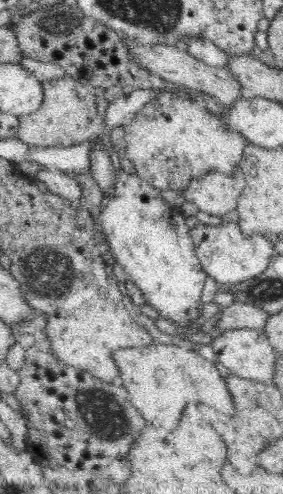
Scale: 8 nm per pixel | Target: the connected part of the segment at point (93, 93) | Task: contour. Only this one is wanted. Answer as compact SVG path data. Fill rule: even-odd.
M66 75L61 79L41 83L44 99L40 107L30 114L18 117L18 138L34 147L82 145L94 138L100 139L104 127L104 114L108 102L104 90L84 85Z

